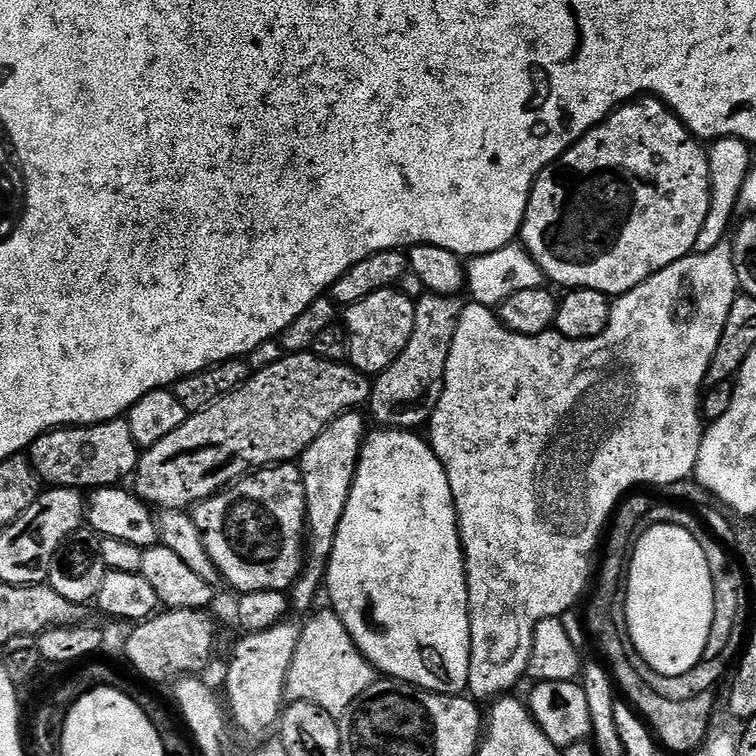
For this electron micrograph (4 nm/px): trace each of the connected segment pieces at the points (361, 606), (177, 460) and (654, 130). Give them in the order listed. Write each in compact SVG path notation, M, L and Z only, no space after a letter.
M384 428L383 430L376 430L376 432L367 437L364 442L364 449L360 452L360 461L356 467L356 477L352 483L350 490L350 498L346 502L346 514L342 514L342 522L338 522L338 530L334 538L334 550L328 559L328 575L326 577L326 596L330 601L332 611L338 614L338 618L342 622L342 626L346 628L350 634L350 638L354 642L354 646L358 646L358 650L365 656L366 659L372 663L372 667L376 669L377 673L383 674L385 677L393 680L402 680L405 684L412 684L416 688L425 688L427 692L441 692L444 696L455 696L463 693L468 687L468 671L470 670L470 618L468 617L468 579L466 578L466 570L464 569L464 547L460 541L460 527L456 521L456 507L454 506L454 498L450 490L450 482L446 478L446 470L442 466L442 462L436 457L436 451L431 446L427 439L424 440L412 430L397 430L395 428Z
M311 351L285 354L278 362L274 362L274 366L266 366L261 372L252 372L241 388L234 389L233 392L226 394L218 402L211 404L210 407L204 408L200 412L191 413L188 420L182 422L182 426L178 426L178 430L174 430L174 434L162 438L162 442L158 442L155 446L143 449L134 473L134 481L136 480L134 491L145 504L156 510L166 508L191 509L193 506L199 504L200 501L209 500L211 496L215 496L217 492L229 487L233 482L241 479L245 474L251 473L253 470L259 470L274 464L286 464L295 461L312 445L314 438L318 438L318 434L322 434L322 430L326 430L326 426L330 426L330 422L334 422L334 418L338 418L344 412L351 412L359 409L361 406L367 405L372 399L372 385L373 381L365 373L352 367L351 363L323 360Z
M644 98L617 108L540 172L528 199L519 239L553 285L561 284L564 290L589 288L615 298L633 292L646 278L695 249L711 201L705 145L662 101Z

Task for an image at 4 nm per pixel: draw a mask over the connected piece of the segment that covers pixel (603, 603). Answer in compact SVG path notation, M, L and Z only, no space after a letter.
M628 498L617 507L606 532L606 539L602 544L604 557L598 560L598 575L594 580L594 591L591 593L592 601L588 604L588 632L596 639L600 647L603 663L606 665L617 689L622 693L623 699L631 704L641 716L644 717L649 728L652 729L657 741L664 744L672 752L695 753L696 749L708 739L712 724L712 711L716 708L715 691L703 692L685 700L679 698L662 698L662 694L654 694L646 681L638 675L638 670L632 664L630 649L627 643L630 630L627 621L622 620L620 607L623 598L628 594L628 575L630 562L636 549L638 538L650 530L649 524L644 524L652 512L660 512L665 501L660 498L653 500L632 500Z

